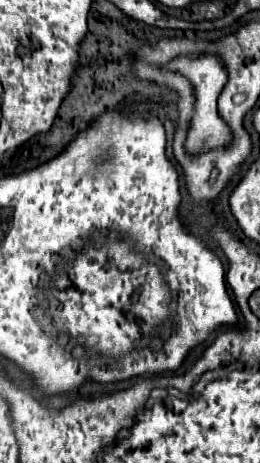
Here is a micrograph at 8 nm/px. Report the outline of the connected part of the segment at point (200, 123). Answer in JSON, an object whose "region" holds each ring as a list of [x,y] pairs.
{"region":[[[178,56],[168,66],[182,72],[184,76],[188,76],[190,82],[194,84],[194,88],[196,88],[194,118],[190,121],[188,140],[186,140],[188,152],[198,154],[200,148],[204,152],[204,150],[210,150],[210,148],[226,146],[226,140],[230,142],[232,134],[230,134],[230,128],[224,124],[224,120],[218,116],[218,110],[216,110],[216,100],[218,100],[218,96],[220,96],[220,92],[226,84],[224,66],[214,56]]]}

